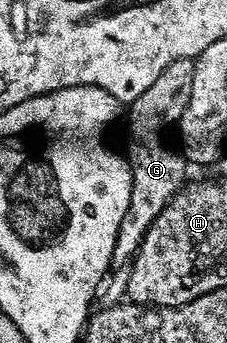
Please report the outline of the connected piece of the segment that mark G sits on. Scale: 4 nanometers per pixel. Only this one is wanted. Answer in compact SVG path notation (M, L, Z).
M191 58L174 60L174 64L166 64L166 68L162 68L162 76L158 76L158 80L154 80L154 84L150 84L150 88L146 88L146 92L142 92L142 96L138 96L138 100L127 103L128 150L126 149L126 157L128 167L132 169L132 187L130 188L130 204L126 207L126 216L122 216L122 224L118 224L118 236L114 240L113 267L121 266L124 268L131 263L132 259L136 257L146 232L150 232L150 224L154 224L158 212L162 212L162 208L166 208L168 201L176 195L176 191L185 185L184 173L190 169L189 163L173 143L172 147L164 139L164 133L171 126L173 129L179 123L182 112L186 112L186 104L190 104L190 91L194 85L195 67L196 63Z

